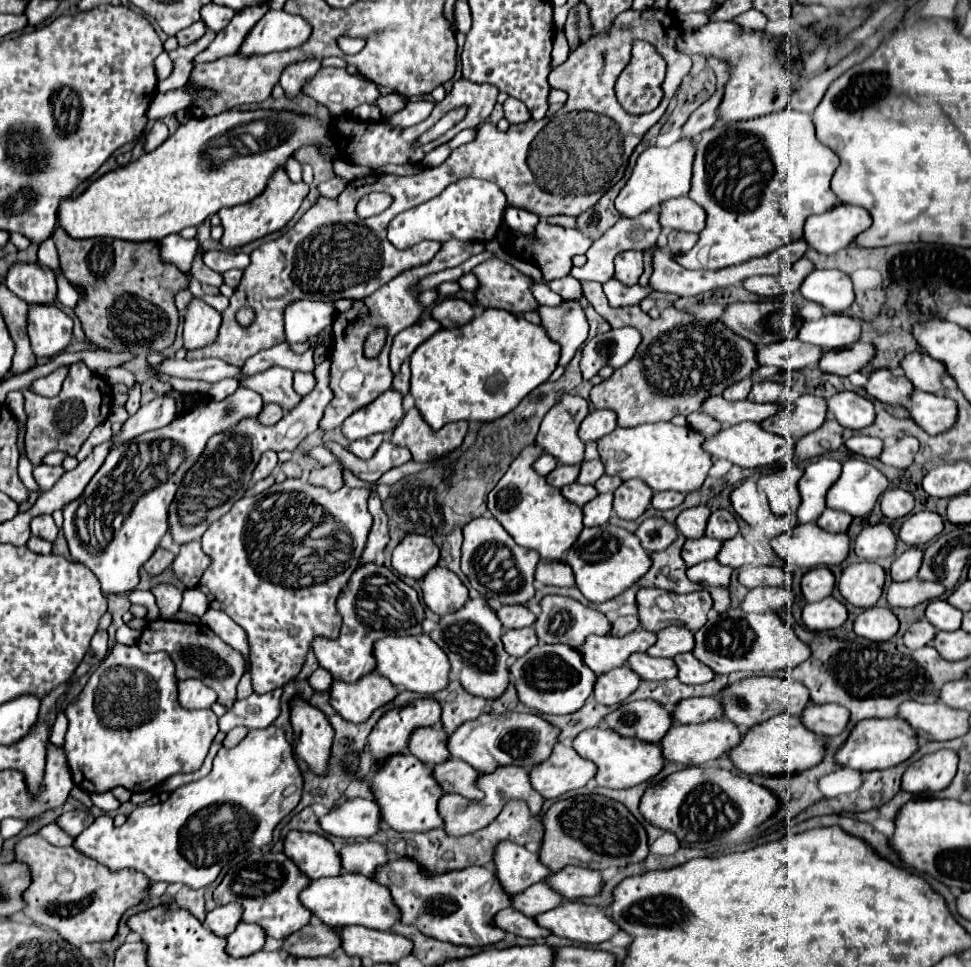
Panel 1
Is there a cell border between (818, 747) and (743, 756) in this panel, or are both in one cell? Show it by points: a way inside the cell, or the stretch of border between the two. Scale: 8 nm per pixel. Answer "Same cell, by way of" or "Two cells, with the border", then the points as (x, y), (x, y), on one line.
Same cell, by way of (797, 751), (779, 747)

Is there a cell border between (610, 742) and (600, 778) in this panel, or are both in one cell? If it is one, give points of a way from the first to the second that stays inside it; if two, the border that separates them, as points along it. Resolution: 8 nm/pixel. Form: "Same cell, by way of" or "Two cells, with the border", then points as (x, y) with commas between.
Same cell, by way of (603, 760)

